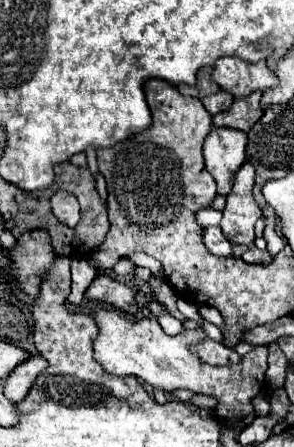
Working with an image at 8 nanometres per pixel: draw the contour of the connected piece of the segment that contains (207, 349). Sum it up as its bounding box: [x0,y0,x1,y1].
[190,338,242,366]

